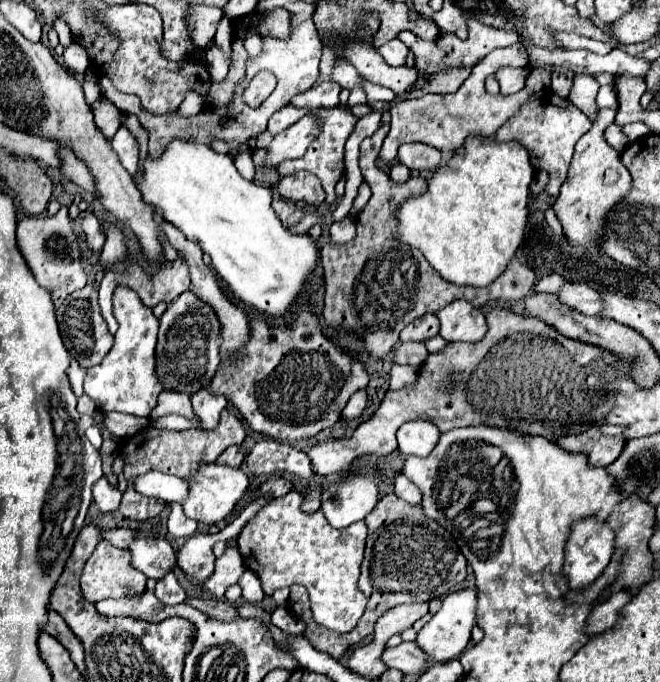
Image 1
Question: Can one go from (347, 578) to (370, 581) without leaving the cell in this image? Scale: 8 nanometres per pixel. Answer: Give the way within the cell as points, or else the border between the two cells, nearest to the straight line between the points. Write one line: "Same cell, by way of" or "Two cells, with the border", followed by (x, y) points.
Two cells, with the border (359, 620), (363, 617), (368, 604), (366, 594), (362, 593), (362, 590), (358, 587), (366, 541)

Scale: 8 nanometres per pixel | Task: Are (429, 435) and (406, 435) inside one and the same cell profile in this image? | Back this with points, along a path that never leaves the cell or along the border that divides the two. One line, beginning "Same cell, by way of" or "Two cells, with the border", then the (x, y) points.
Same cell, by way of (418, 443)

